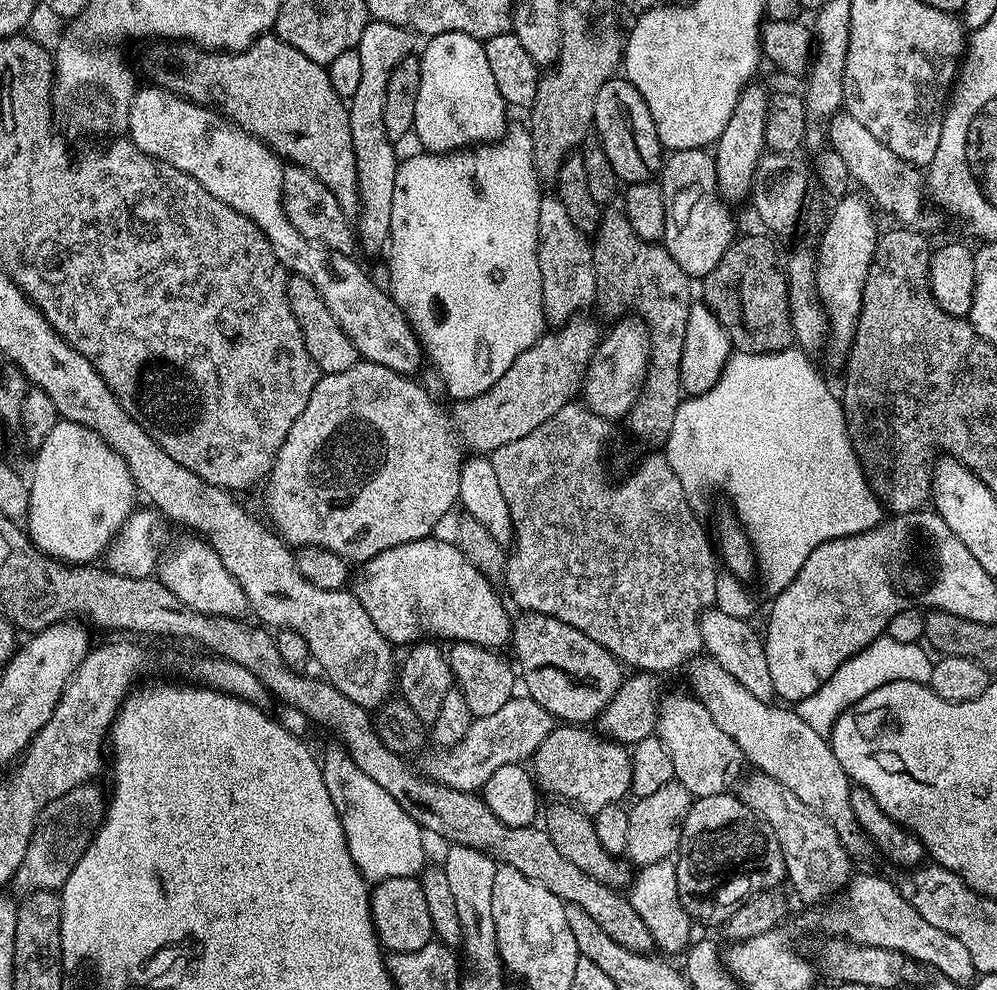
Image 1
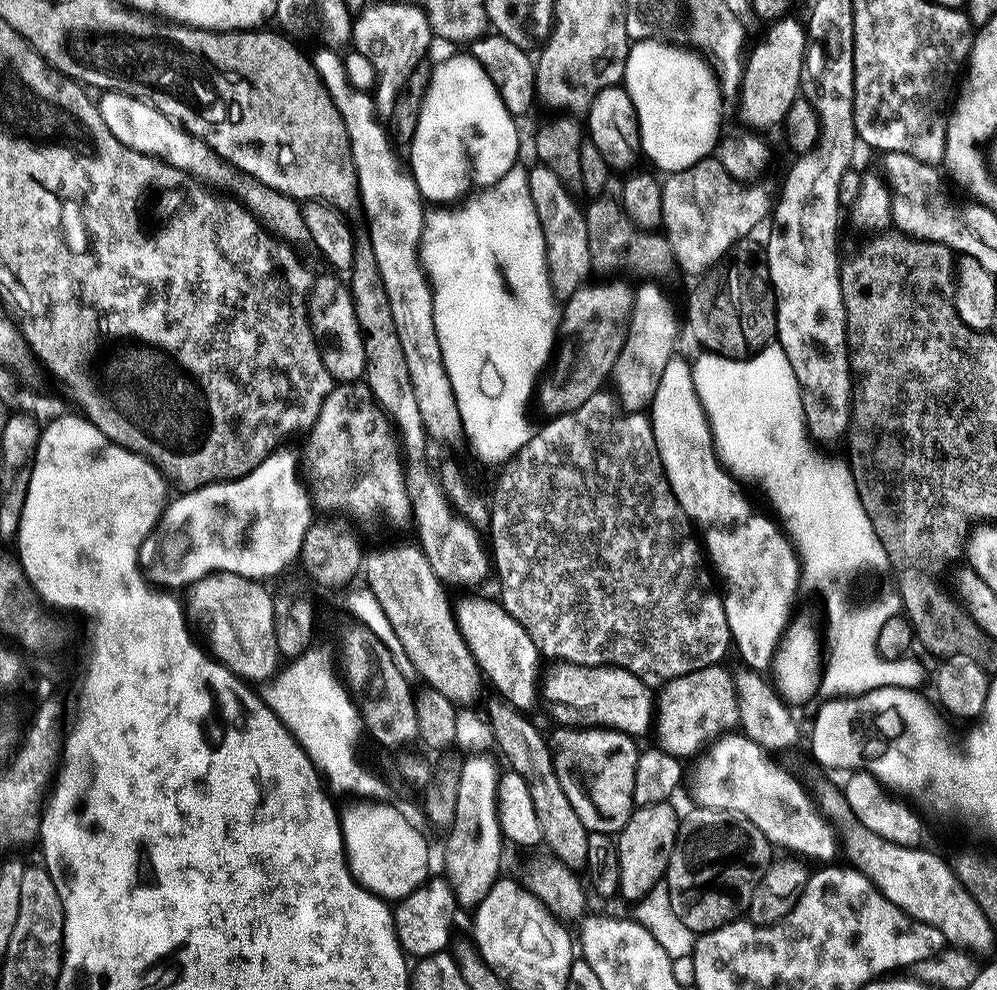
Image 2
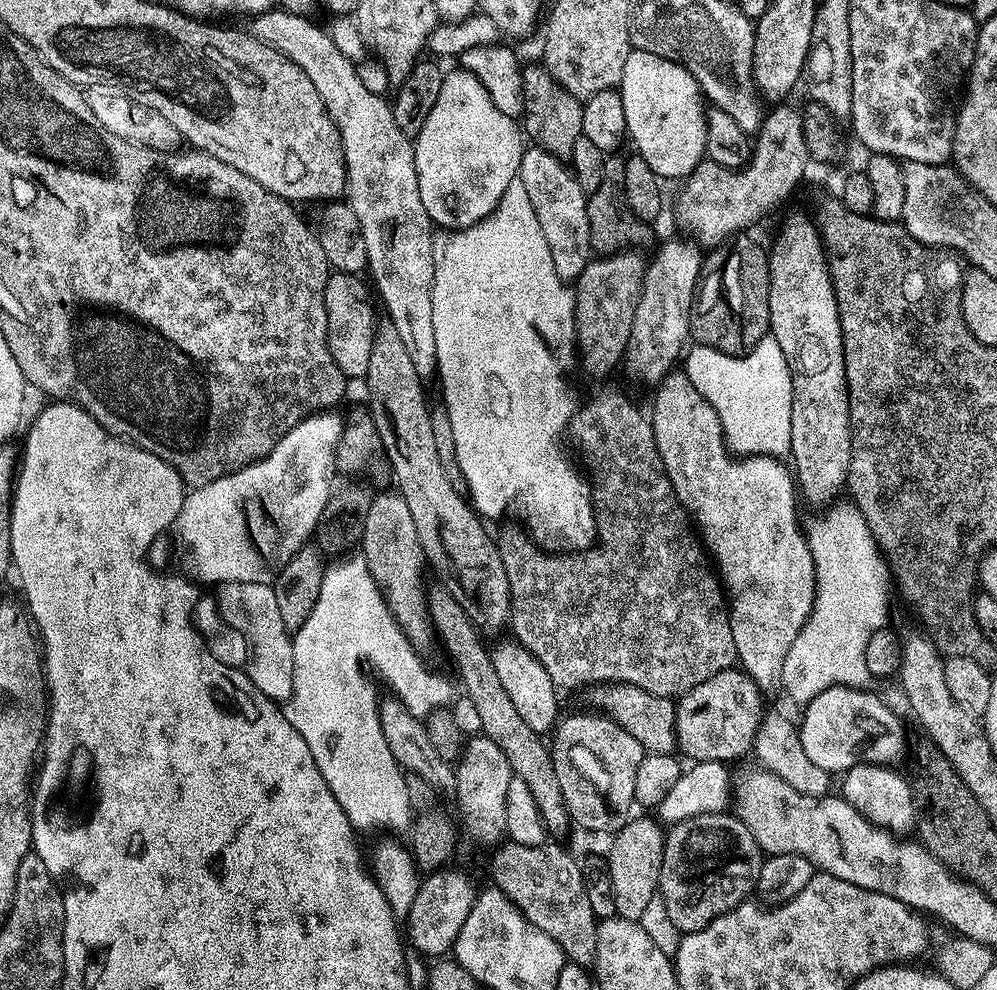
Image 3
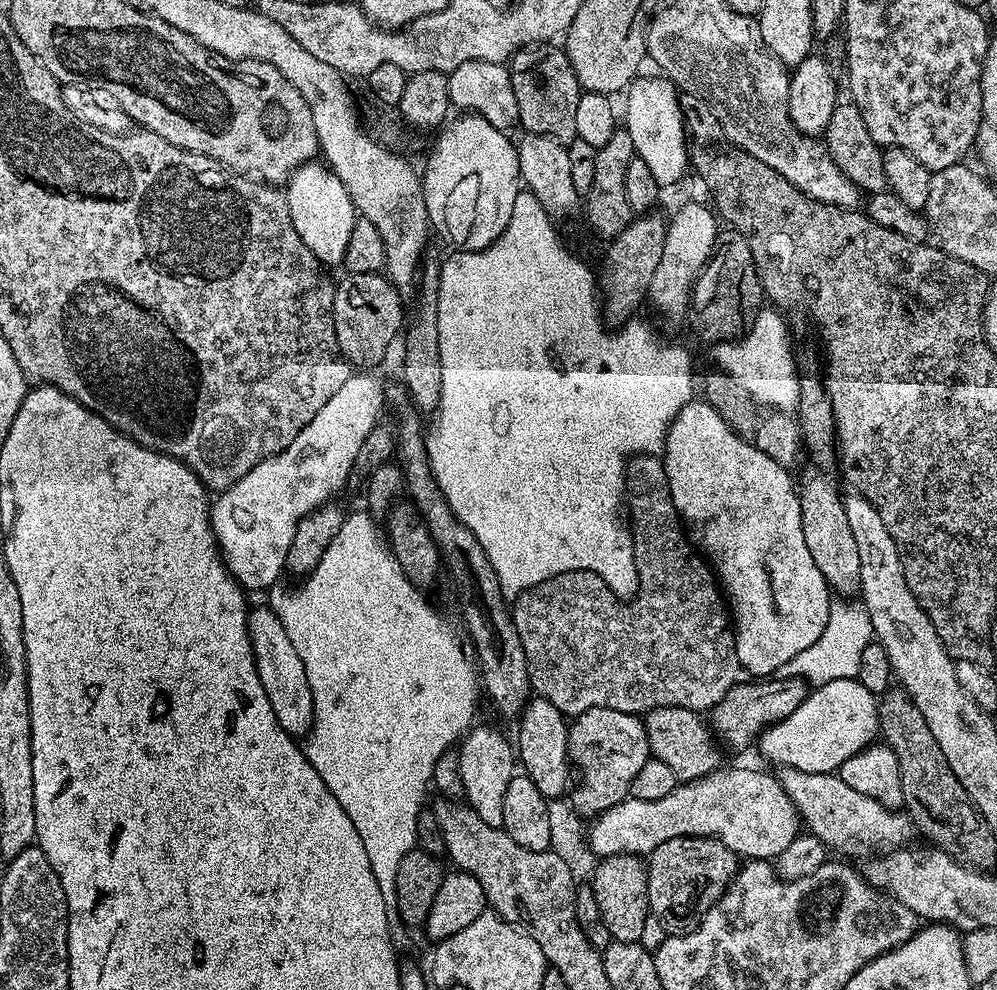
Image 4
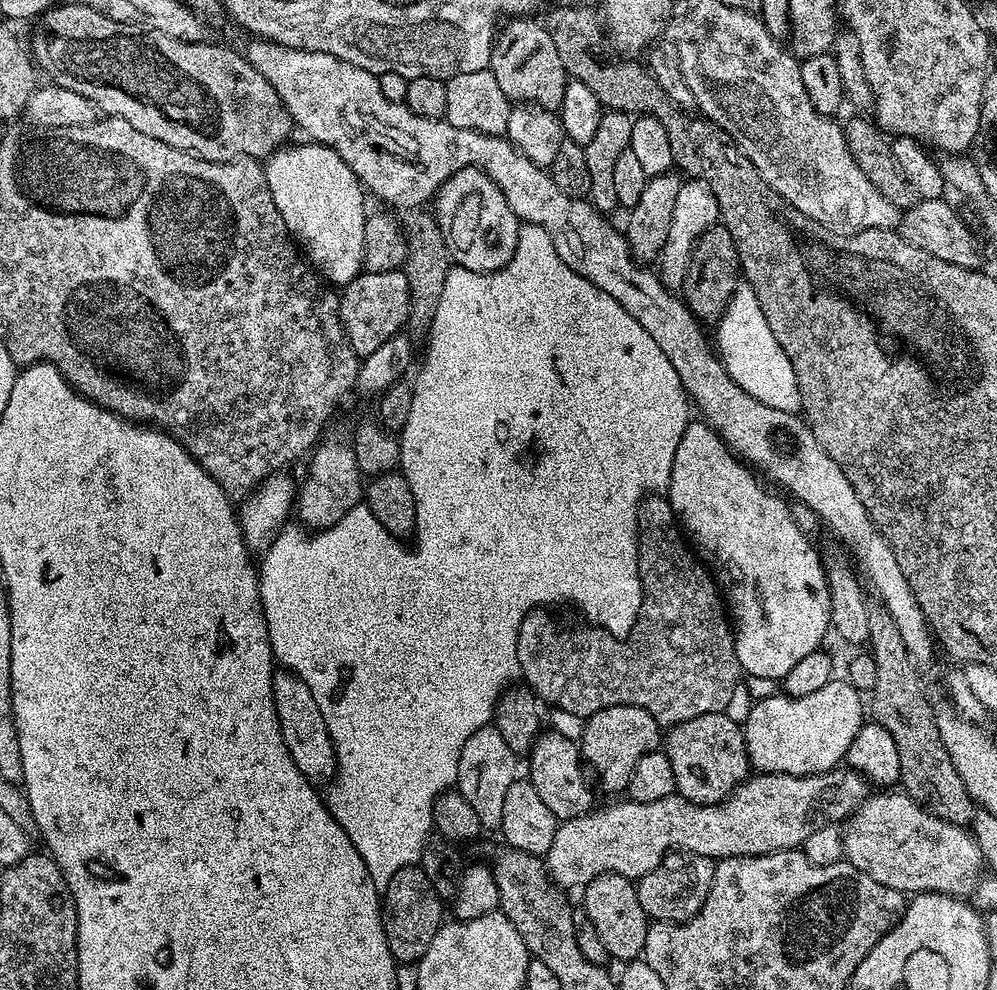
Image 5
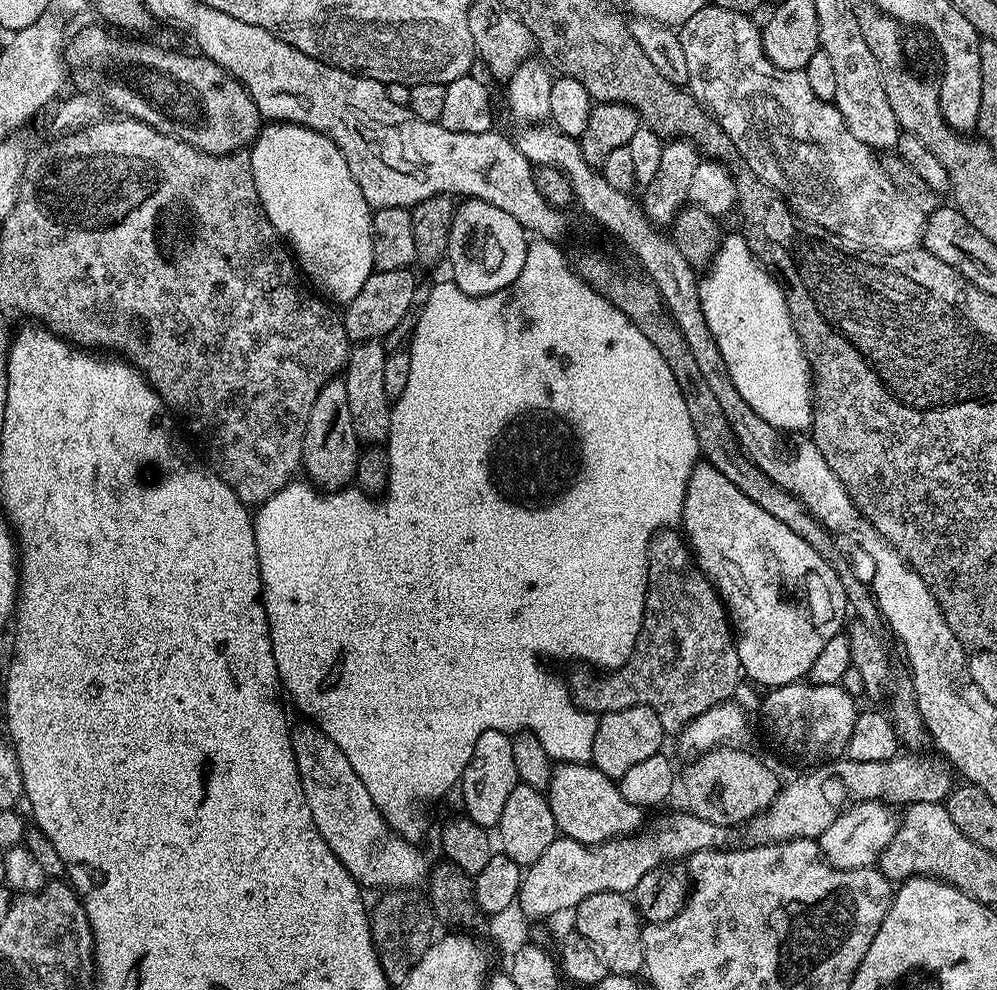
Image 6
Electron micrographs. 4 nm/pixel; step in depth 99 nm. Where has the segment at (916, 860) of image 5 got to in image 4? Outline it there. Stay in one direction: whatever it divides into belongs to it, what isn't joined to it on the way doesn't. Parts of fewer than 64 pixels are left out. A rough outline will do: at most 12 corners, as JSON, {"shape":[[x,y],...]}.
{"shape":[[781,767],[782,790],[825,849],[900,850],[914,825],[839,774]]}

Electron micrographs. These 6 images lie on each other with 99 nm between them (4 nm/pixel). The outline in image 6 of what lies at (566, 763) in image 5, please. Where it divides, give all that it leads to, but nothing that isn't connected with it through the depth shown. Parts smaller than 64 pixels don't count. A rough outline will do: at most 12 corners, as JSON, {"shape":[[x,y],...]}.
{"shape":[[557,763],[557,833],[604,844],[639,833],[645,809],[591,763]]}

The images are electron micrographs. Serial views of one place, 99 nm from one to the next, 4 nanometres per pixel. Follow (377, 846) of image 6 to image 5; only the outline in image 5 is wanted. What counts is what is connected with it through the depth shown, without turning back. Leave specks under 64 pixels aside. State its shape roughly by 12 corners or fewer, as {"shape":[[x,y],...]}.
{"shape":[[273,675],[282,738],[310,782],[336,770],[336,747],[310,690]]}

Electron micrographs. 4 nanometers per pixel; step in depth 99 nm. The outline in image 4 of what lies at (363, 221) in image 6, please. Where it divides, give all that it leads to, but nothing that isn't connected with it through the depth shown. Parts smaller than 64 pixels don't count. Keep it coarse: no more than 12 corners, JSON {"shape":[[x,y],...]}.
{"shape":[[320,162],[287,181],[298,238],[321,265],[353,247],[358,213]]}

